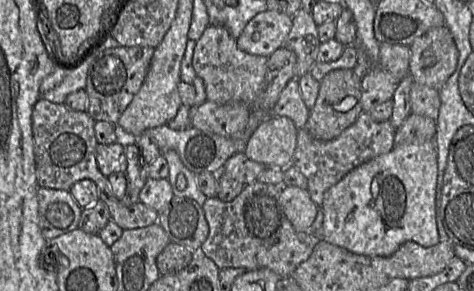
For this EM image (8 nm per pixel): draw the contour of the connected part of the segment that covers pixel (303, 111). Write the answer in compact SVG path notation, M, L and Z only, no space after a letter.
M292 79L281 92L272 115L288 117L296 127L303 128L309 118L310 109L306 106L300 92L299 79Z

